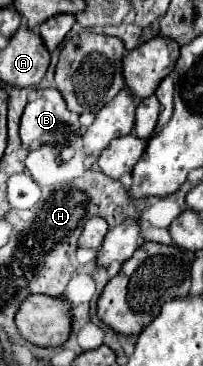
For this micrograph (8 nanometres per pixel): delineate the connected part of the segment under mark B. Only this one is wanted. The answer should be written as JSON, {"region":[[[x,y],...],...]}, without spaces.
{"region":[[[35,89],[21,117],[21,143],[31,149],[33,145],[51,145],[51,147],[71,147],[77,137],[81,137],[79,115],[69,111],[59,89]]]}

